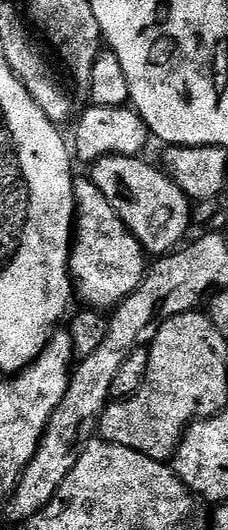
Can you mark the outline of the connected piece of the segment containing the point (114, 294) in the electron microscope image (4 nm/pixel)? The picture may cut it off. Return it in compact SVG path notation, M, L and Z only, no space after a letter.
M77 177L72 191L75 194L76 216L69 274L72 275L77 297L81 297L91 309L115 309L122 299L137 290L147 274L147 253L90 177Z

